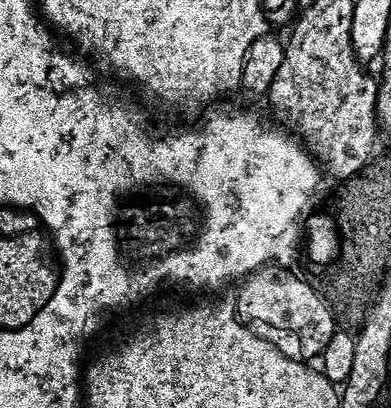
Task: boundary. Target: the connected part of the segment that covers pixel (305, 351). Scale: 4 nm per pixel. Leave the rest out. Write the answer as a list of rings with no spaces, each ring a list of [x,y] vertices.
[[[267,265],[250,272],[239,282],[242,284],[238,287],[233,310],[239,324],[265,329],[267,342],[280,349],[286,359],[314,361],[321,356],[336,329],[334,315],[313,282],[306,280],[305,283],[290,270],[286,265]]]

